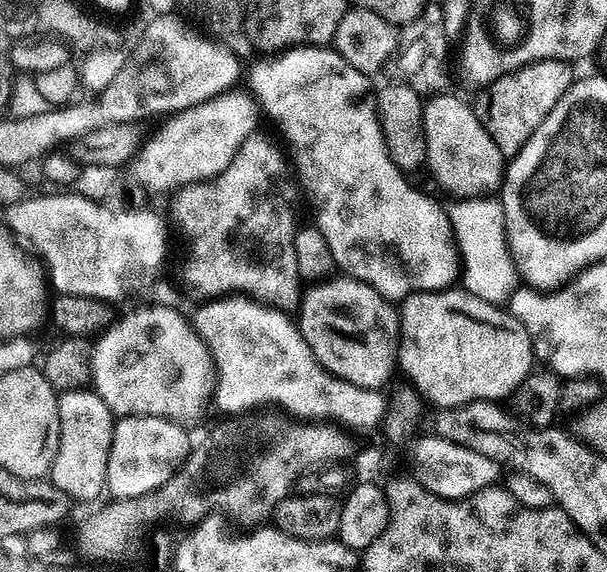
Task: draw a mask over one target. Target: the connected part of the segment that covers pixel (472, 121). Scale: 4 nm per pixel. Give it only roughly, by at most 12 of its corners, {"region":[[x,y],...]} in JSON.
{"region":[[460,96],[425,100],[425,166],[454,197],[501,188],[507,160]]}

